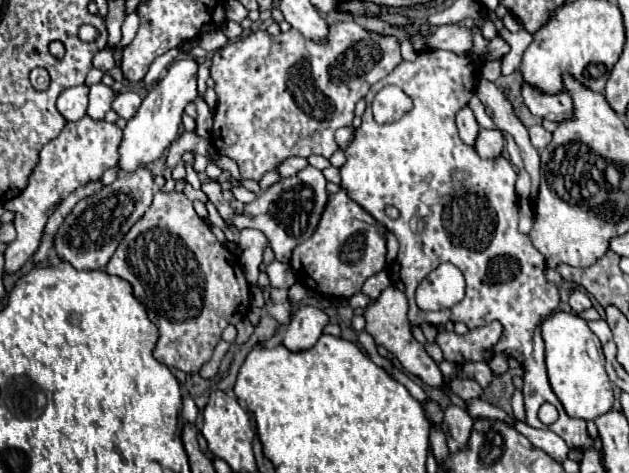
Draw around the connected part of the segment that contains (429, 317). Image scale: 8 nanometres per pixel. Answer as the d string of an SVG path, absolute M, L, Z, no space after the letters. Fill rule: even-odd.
M472 29L472 33L474 49L470 55L456 55L440 49L422 51L416 61L402 61L390 75L370 87L362 125L356 129L354 141L344 151L346 163L340 167L342 187L352 201L364 207L398 237L398 265L394 261L390 267L390 281L400 287L408 299L410 323L442 327L448 321L460 321L472 331L486 323L500 321L504 331L498 343L490 347L490 353L514 357L524 367L522 393L526 423L536 429L554 431L570 449L596 449L602 453L602 441L588 435L584 419L566 415L548 381L545 344L538 327L540 321L558 307L560 293L558 287L544 277L546 259L542 253L532 247L528 235L518 231L518 195L514 191L516 169L504 155L482 159L474 147L462 143L454 123L456 111L462 109L474 93L478 65L488 59L498 59L508 51L508 45L500 37L486 43L480 29ZM386 85L404 89L414 101L414 107L400 121L376 125L370 103ZM386 205L394 205L400 211L400 217L386 217ZM446 261L462 271L466 279L466 297L450 309L424 313L414 303L414 291L432 269ZM546 401L556 405L560 413L558 421L552 425L544 425L538 419L538 407Z

